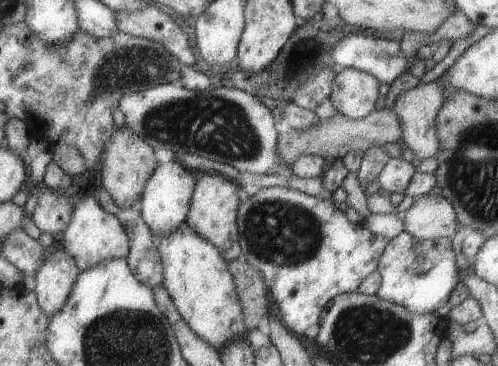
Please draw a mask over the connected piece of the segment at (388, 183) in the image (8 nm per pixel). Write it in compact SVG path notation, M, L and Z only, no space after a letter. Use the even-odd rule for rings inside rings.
M390 158L375 180L381 185L380 192L391 198L399 198L409 185L415 169L403 158Z

